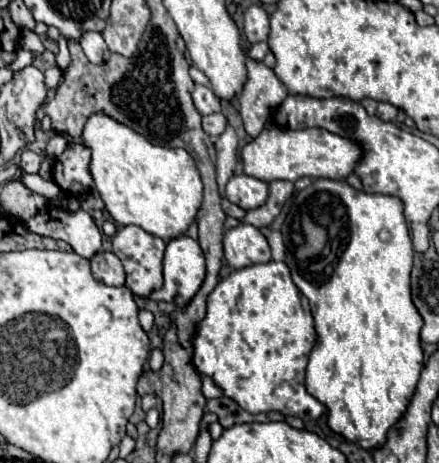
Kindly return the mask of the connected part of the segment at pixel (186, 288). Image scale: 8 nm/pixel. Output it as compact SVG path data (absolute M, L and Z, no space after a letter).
M181 235L167 243L163 259L165 285L151 295L155 301L175 303L183 309L205 279L205 257L197 241Z

